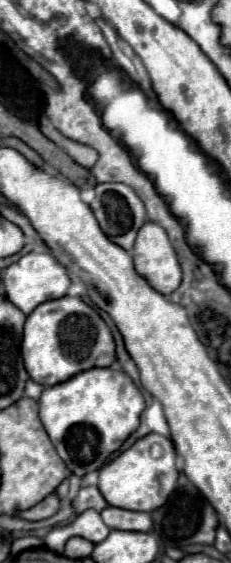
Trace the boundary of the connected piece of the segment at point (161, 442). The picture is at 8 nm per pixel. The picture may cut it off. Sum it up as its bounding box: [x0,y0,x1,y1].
[97,432,179,512]

